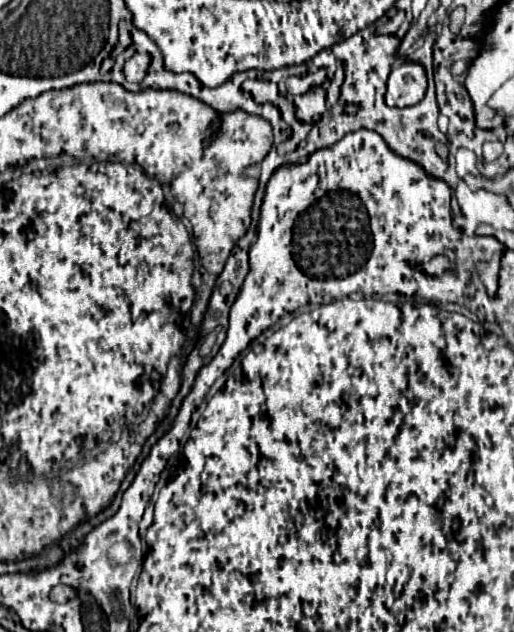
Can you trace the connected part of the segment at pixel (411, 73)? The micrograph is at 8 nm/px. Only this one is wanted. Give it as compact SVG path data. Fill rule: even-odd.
M418 61L398 65L388 79L386 103L390 107L408 107L418 103L426 93L426 71Z

